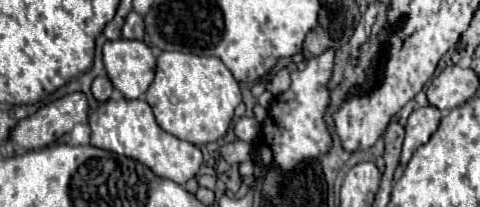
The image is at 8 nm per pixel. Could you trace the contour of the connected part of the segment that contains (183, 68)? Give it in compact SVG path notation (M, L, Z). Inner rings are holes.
M164 51L156 61L156 77L146 91L146 101L152 107L158 125L166 133L194 145L204 145L226 135L242 95L238 81L222 61L218 61L218 57Z

